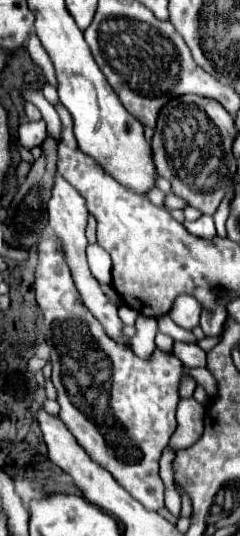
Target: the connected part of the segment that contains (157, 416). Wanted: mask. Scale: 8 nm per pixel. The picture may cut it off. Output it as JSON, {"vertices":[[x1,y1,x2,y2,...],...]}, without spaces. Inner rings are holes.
{"vertices":[[55,236,41,238,39,242,35,292,37,304,45,316,53,370,59,366,57,370,63,372,63,378,51,378,61,406,59,418,87,454,109,470,133,498,137,498,147,510,163,508,163,488,157,488,157,484,161,486,161,480,157,480,157,468,167,438,177,428,175,410,181,400,179,384,185,376,191,376,213,399,217,394,213,374,209,374,207,368,185,368,175,354,163,350,155,350,151,360,141,360,129,348,113,342,93,314,83,306,69,266,61,254,61,244],[75,378,81,378,77,392]]}

